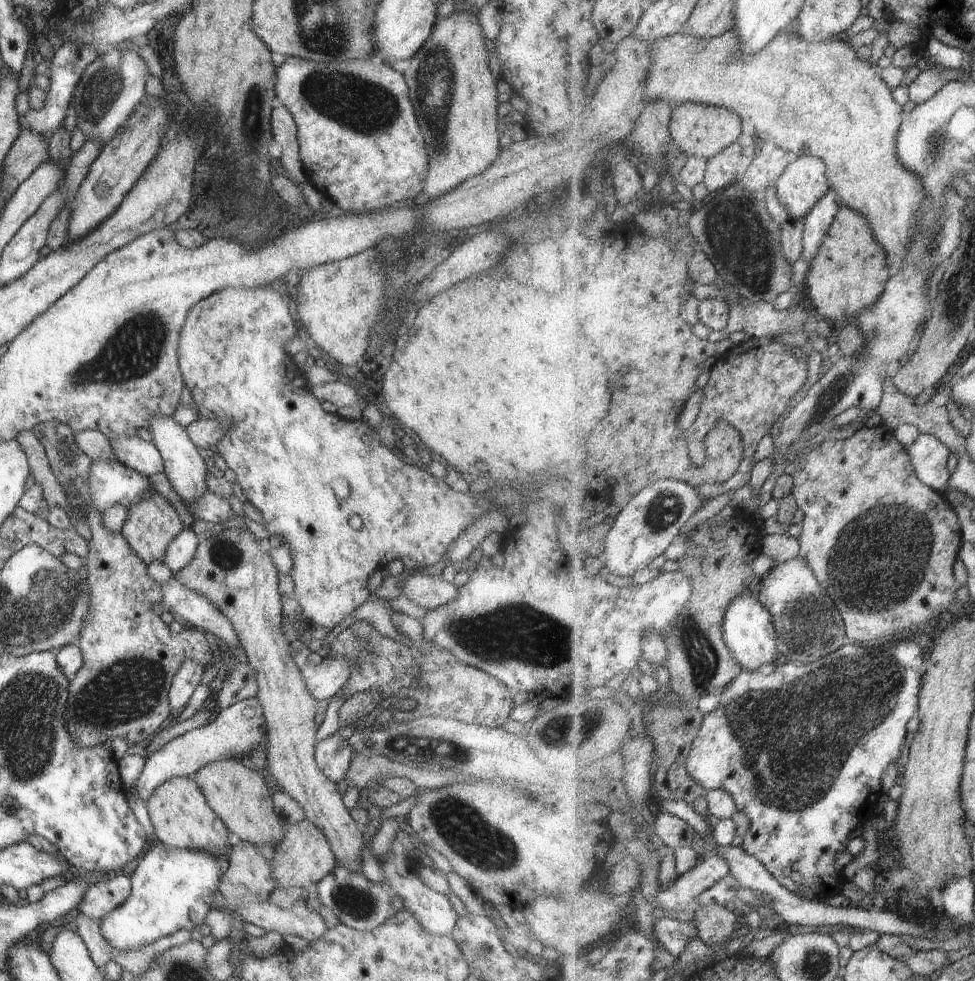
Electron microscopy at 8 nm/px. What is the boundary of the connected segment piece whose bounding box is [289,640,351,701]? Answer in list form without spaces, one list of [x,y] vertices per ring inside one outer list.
[[[292,640],[289,644],[289,660],[297,666],[305,688],[311,697],[316,700],[332,699],[333,694],[341,689],[345,680],[349,678],[351,666],[345,658],[322,658],[317,666],[306,661],[309,651],[307,644],[300,640]]]

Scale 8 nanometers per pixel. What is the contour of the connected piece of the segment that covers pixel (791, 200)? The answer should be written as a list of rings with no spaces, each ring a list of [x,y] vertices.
[[[813,156],[799,157],[793,162],[777,184],[773,196],[777,198],[783,208],[787,209],[789,217],[803,221],[809,213],[812,213],[815,206],[825,197],[830,190],[828,174],[825,162],[821,158]]]

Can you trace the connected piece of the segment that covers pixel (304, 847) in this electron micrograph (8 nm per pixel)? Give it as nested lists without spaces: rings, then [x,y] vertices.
[[[306,819],[287,825],[285,836],[273,850],[269,868],[271,878],[279,887],[299,887],[311,891],[313,886],[334,867],[330,845],[324,835]]]

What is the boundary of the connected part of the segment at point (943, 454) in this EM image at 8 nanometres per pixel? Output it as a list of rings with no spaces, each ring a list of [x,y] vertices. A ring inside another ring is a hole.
[[[921,433],[908,453],[921,482],[935,491],[946,493],[952,475],[947,468],[951,456],[949,448],[934,435]]]

